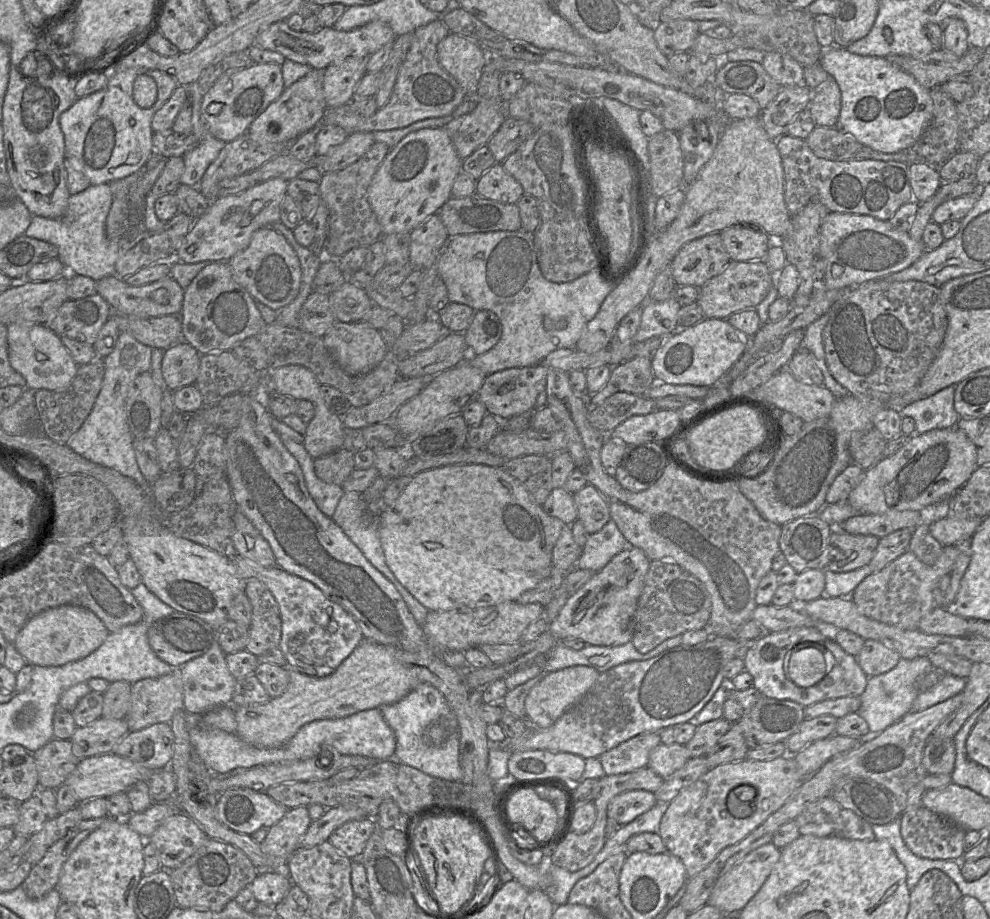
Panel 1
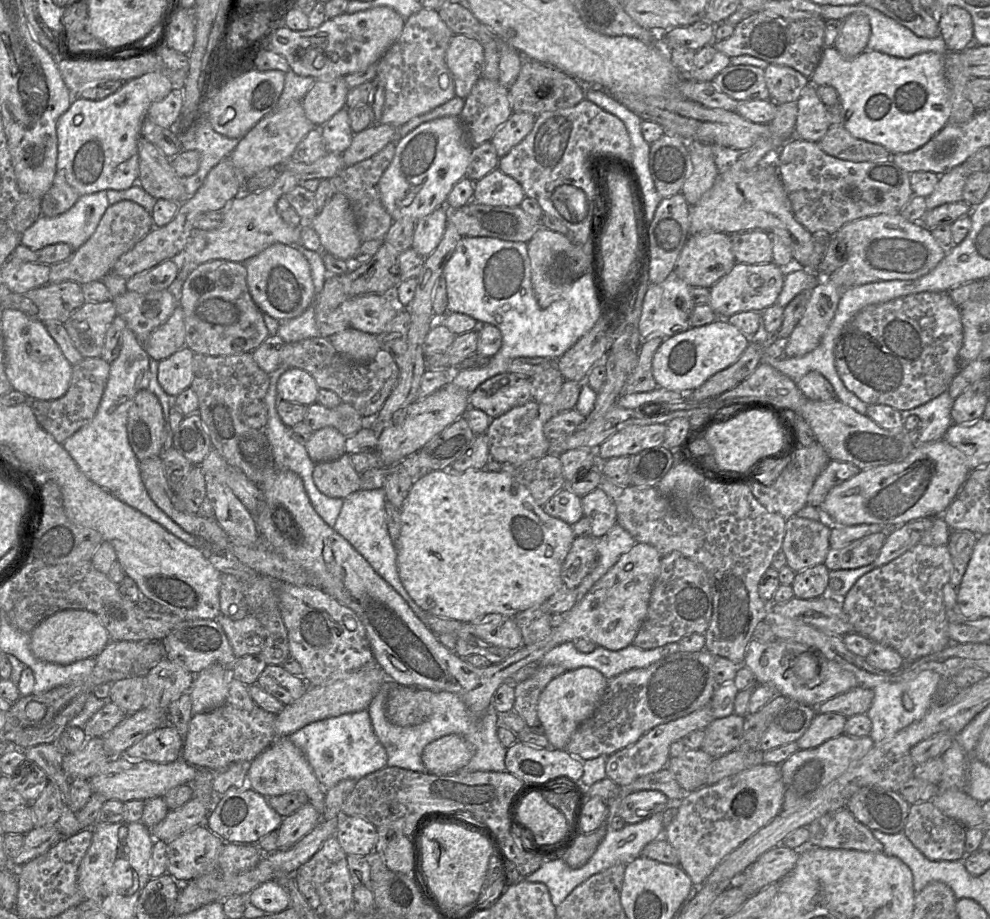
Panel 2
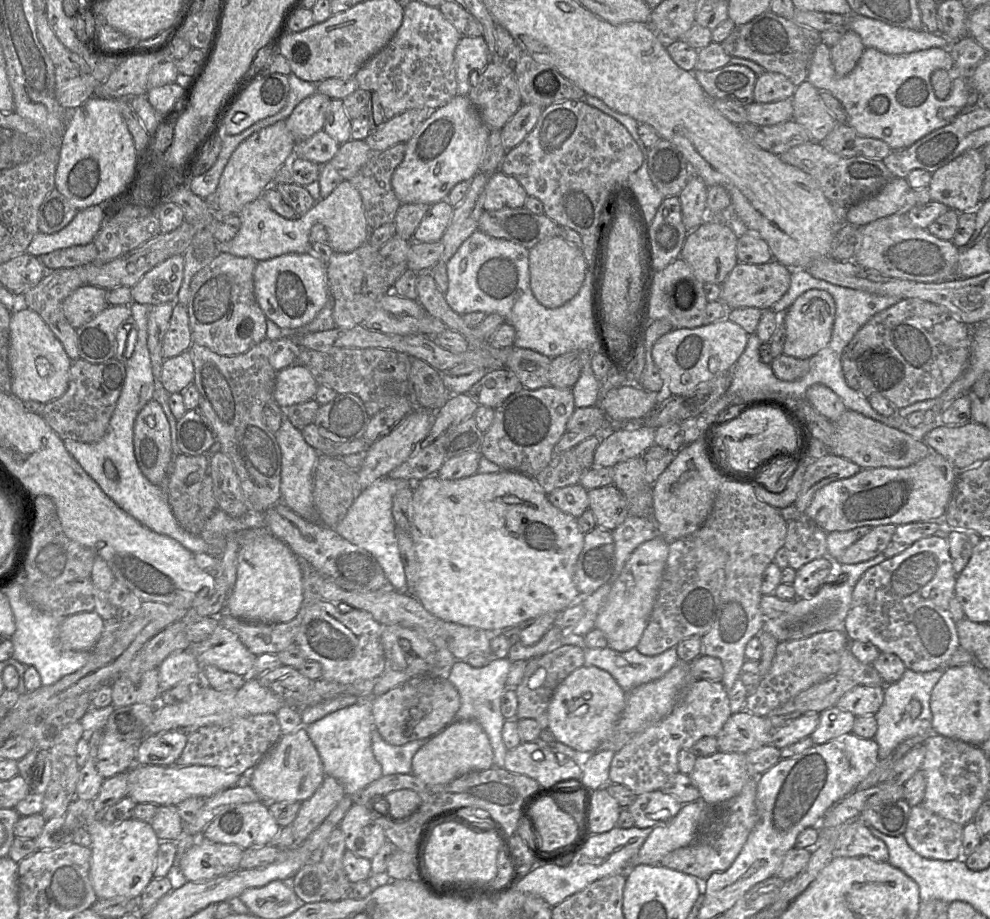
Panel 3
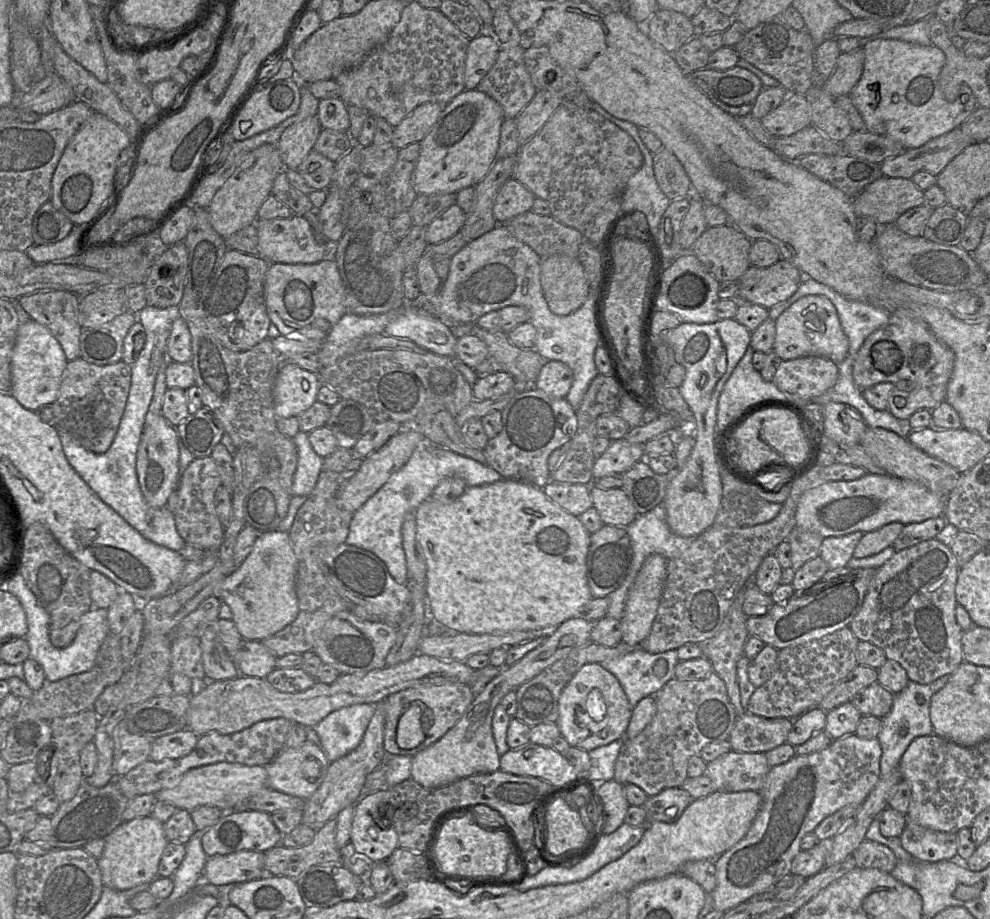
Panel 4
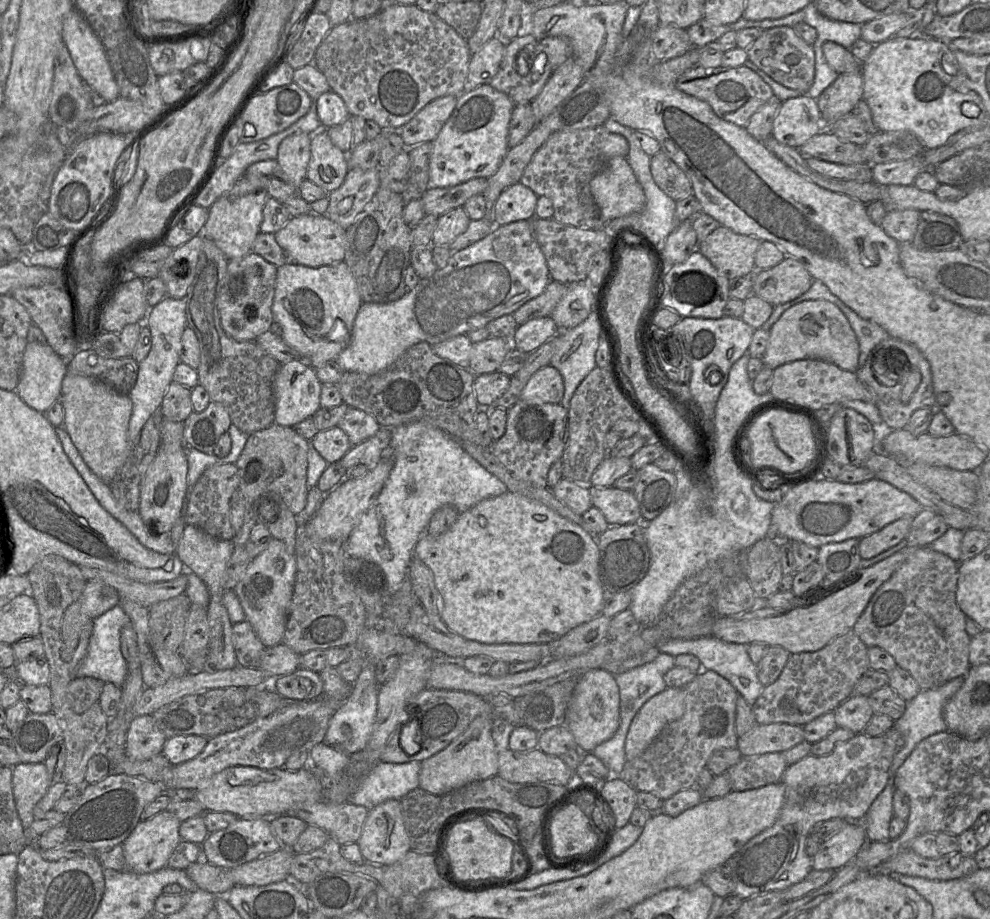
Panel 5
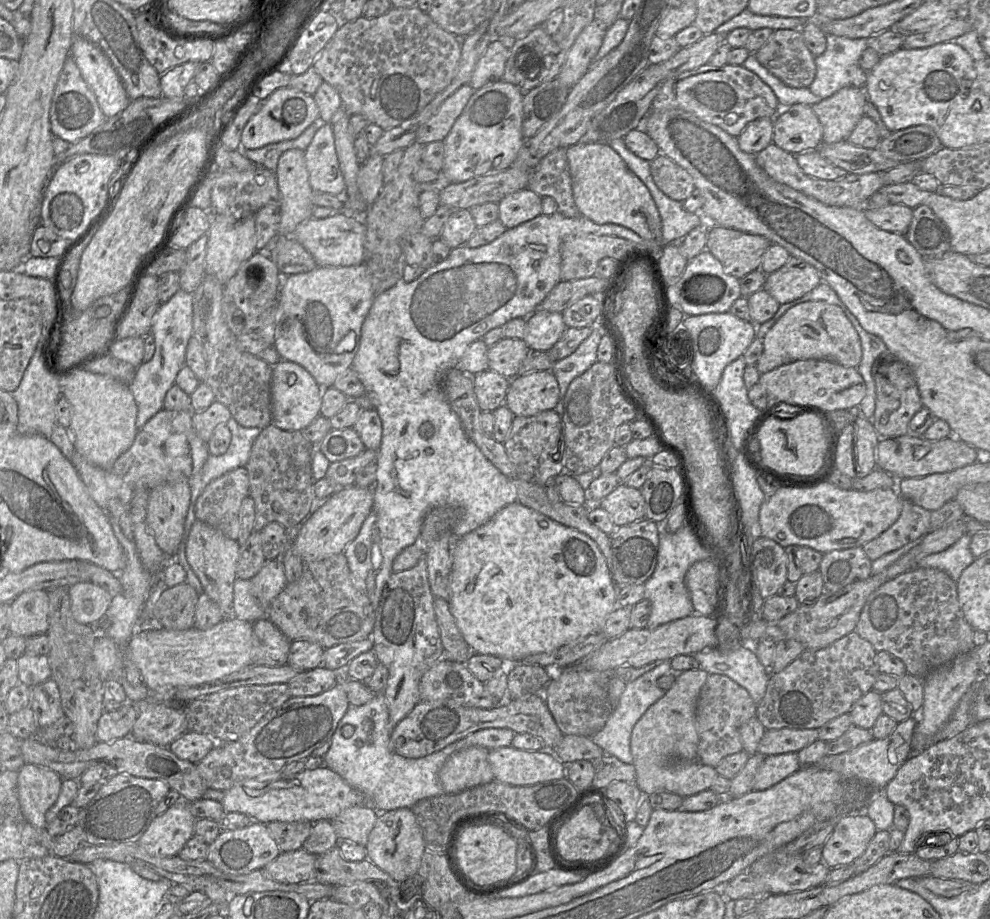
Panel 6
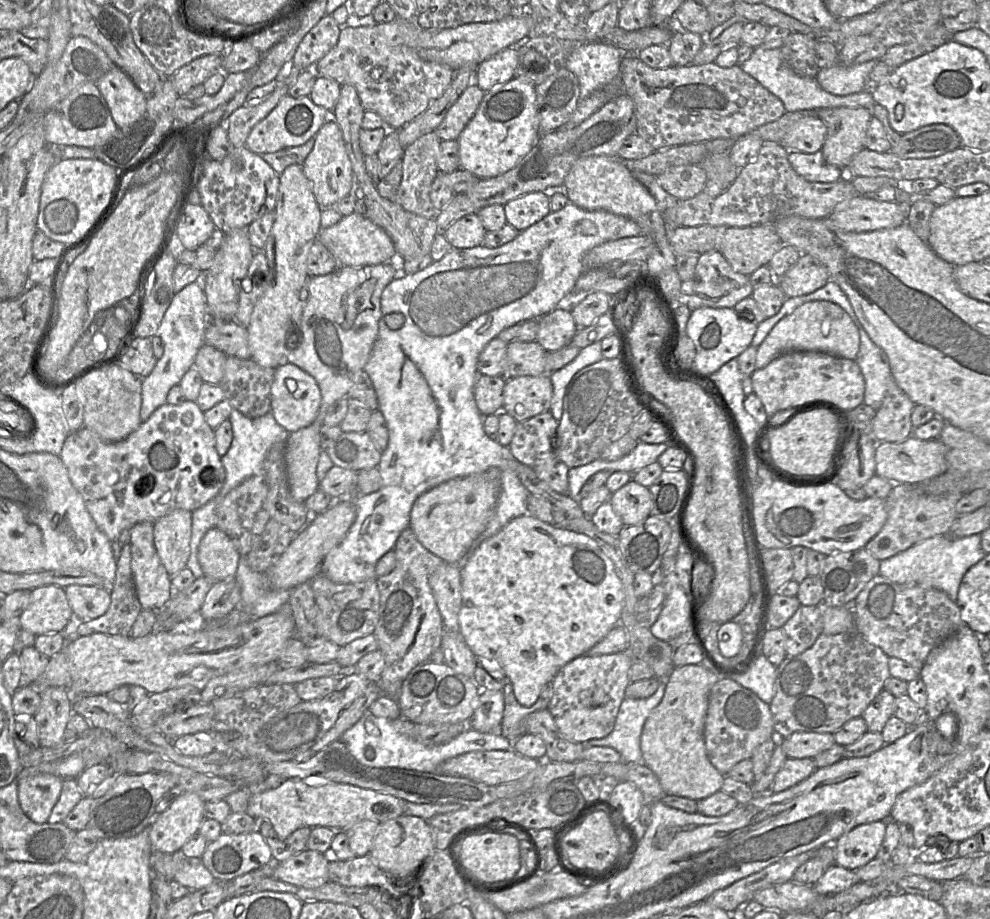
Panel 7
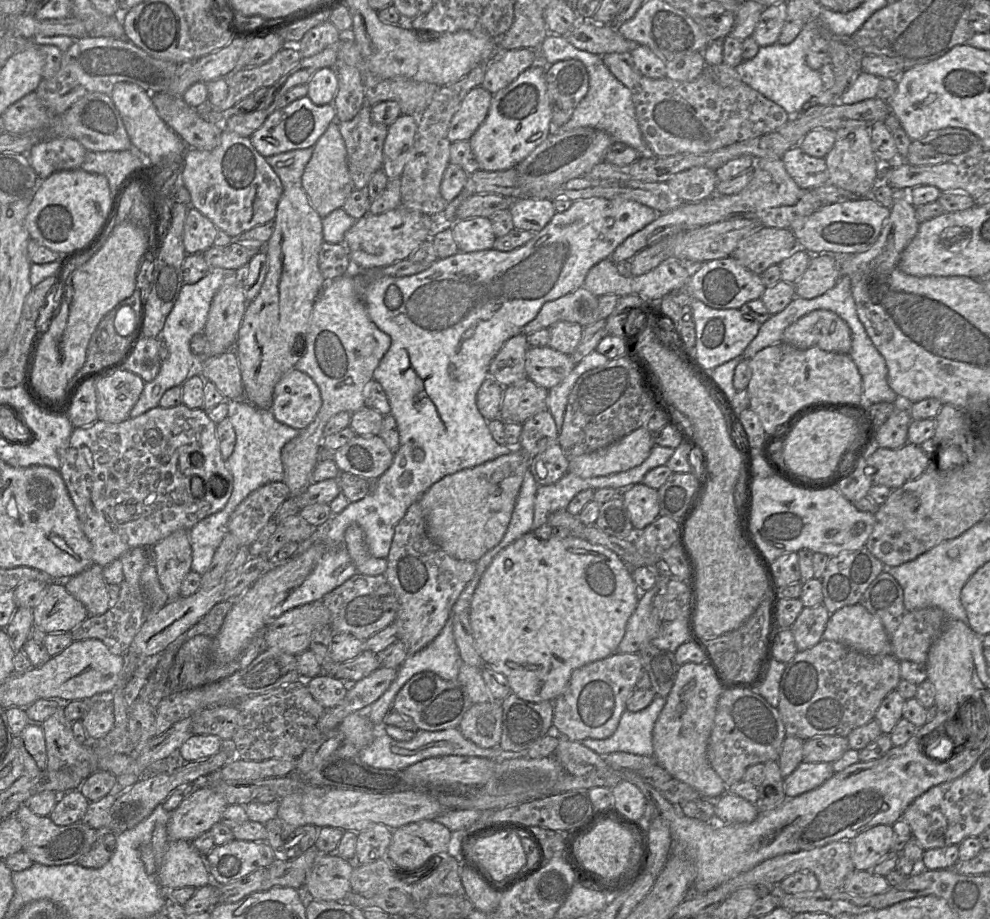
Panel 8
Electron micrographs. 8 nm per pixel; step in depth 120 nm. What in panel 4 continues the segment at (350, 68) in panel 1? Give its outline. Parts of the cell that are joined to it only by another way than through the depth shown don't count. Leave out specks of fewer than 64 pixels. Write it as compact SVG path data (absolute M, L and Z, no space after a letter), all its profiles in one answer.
M317 115L299 121L284 130L277 144L284 168L298 169L313 150L321 130Z

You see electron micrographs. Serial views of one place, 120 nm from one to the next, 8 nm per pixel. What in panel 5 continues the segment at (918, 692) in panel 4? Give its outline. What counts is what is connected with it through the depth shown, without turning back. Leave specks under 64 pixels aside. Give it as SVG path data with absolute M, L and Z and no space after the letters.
M964 676L957 677L937 688L923 689L912 700L906 702L905 712L899 719L894 721L893 726L902 734L904 745L895 754L890 767L892 783L896 771L920 741L936 733L947 731L947 726L943 717L943 709L948 700L960 689L964 682L964 678Z

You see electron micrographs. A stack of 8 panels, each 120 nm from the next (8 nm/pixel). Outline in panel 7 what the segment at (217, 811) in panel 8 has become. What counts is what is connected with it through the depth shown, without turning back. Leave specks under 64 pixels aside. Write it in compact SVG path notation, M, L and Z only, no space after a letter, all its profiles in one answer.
M184 792L151 825L152 851L179 853L184 844L197 835L205 819L205 801L194 792Z

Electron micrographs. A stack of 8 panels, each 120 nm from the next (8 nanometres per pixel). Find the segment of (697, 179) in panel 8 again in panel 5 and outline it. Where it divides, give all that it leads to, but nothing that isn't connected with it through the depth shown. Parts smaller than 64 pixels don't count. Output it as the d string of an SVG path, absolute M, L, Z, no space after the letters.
M663 151L651 157L651 174L658 187L676 202L693 193L690 179Z

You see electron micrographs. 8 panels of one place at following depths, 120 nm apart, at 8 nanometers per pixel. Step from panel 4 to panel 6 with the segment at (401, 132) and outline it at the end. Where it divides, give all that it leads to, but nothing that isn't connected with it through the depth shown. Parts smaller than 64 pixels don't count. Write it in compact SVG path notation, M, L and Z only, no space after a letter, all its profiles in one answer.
M469 83L456 90L441 104L437 113L419 127L415 141L422 145L443 141L474 92Z

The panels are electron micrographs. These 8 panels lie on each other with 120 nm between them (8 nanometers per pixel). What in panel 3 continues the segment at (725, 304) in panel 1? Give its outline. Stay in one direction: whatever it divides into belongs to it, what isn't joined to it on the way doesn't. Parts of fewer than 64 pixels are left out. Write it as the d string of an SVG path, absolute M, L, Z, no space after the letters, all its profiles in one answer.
M774 258L763 264L738 262L721 283L720 300L729 310L744 307L755 307L762 311L771 309L788 291L790 282L791 271Z

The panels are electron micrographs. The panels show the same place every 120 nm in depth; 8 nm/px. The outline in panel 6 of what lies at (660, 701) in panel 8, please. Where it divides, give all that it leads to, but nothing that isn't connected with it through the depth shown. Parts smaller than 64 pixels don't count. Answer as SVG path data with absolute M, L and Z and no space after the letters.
M664 660L636 680L626 683L618 705L611 713L603 729L590 737L591 741L601 747L606 754L615 756L622 762L632 764L633 757L630 749L632 730L646 710L665 695L666 691L659 688L656 682L658 678L668 673L673 673L670 660Z

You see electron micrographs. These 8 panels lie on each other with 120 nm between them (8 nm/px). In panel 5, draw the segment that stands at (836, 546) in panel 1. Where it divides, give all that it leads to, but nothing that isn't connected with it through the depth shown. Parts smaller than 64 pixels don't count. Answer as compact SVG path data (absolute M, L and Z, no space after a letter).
M903 517L878 532L860 539L859 552L862 559L871 559L905 540L913 517Z

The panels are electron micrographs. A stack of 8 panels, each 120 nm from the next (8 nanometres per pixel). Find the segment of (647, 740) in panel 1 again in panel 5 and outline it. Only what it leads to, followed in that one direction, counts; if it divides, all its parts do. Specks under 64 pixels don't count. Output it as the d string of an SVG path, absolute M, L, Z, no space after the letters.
M701 669L684 688L683 715L669 723L640 755L626 761L619 776L636 791L649 792L663 800L695 787L699 773L714 751L737 747L738 692L733 685L715 671Z

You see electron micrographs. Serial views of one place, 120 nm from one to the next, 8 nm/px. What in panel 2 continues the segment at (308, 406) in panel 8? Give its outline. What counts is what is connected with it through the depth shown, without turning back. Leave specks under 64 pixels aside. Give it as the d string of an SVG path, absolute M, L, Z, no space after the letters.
M289 368L278 379L279 399L309 406L318 400L319 387L311 374L301 368Z

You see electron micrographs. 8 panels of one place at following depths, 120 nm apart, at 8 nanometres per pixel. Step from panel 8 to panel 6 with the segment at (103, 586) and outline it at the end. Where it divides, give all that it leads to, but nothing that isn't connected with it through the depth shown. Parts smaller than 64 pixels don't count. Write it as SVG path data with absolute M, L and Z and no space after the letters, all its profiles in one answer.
M91 582L73 584L68 592L74 619L85 625L95 625L101 622L114 597Z

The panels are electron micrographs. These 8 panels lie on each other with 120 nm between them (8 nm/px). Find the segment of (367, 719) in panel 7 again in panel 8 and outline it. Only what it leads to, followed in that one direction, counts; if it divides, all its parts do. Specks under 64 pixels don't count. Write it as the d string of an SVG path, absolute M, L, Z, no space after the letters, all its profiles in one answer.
M384 721L381 726L376 726L373 741L359 751L359 758L367 765L378 769L403 770L406 767L425 760L427 758L458 755L477 756L491 760L499 759L503 751L497 746L481 748L466 739L458 728L450 728L440 731L426 731L418 729L414 737L409 741L397 741L391 738L385 728Z

